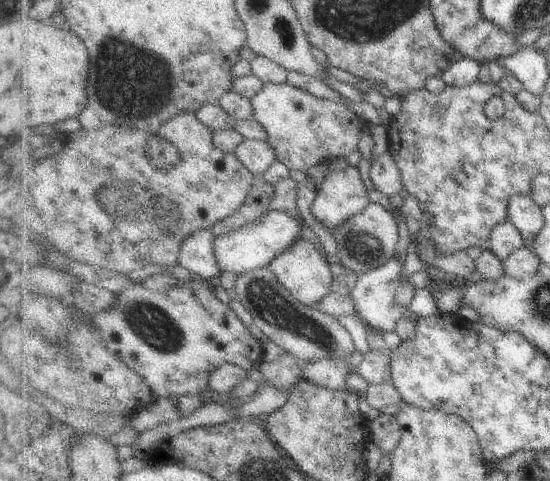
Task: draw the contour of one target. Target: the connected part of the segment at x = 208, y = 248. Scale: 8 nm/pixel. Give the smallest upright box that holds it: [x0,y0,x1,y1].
[177,228,223,281]

